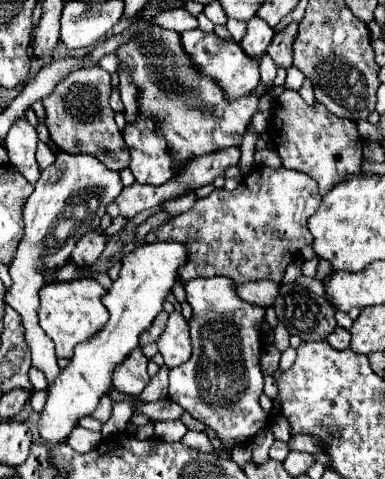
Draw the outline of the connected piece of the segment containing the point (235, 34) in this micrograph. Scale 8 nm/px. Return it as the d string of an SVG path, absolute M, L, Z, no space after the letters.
M228 18L226 28L232 34L232 38L240 42L244 38L244 32L246 32L246 22L244 20L236 20L236 18Z

